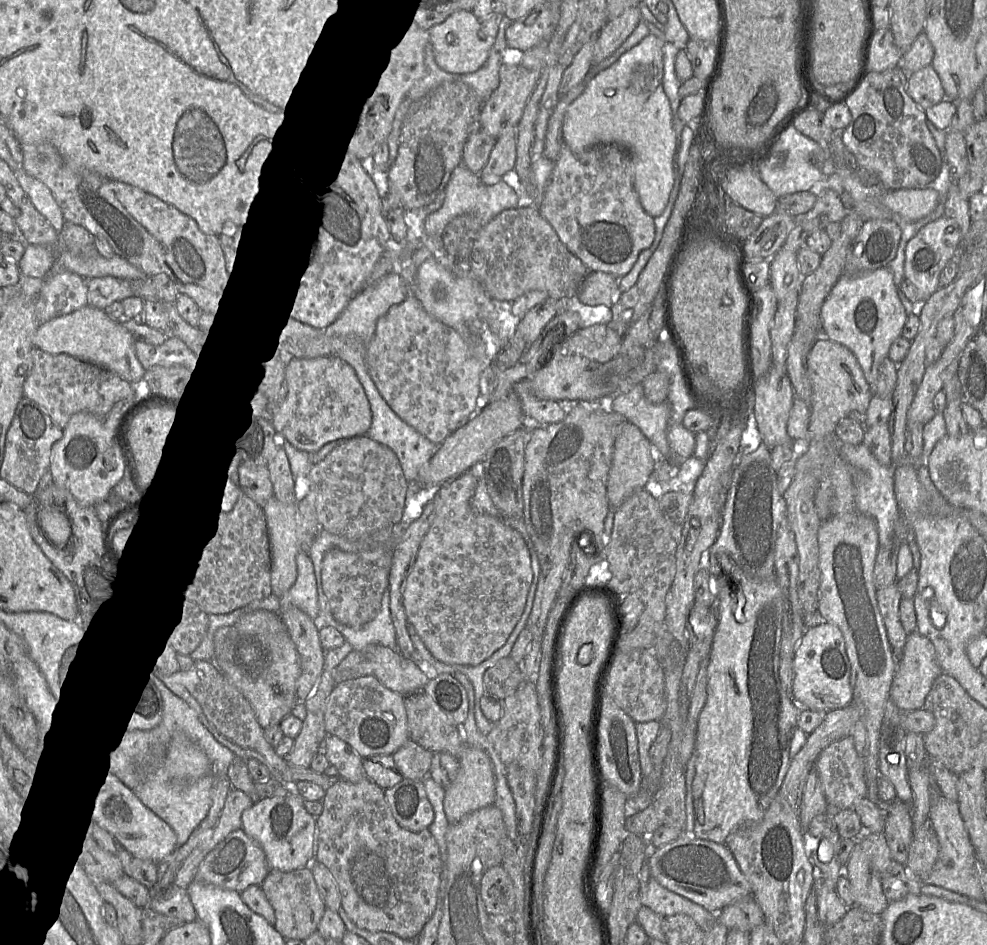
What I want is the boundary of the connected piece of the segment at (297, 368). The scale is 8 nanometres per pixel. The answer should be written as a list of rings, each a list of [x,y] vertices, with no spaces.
[[[336,357],[285,362],[282,370],[284,397],[270,413],[269,426],[277,437],[300,451],[313,453],[325,444],[366,435],[372,413],[354,369]]]

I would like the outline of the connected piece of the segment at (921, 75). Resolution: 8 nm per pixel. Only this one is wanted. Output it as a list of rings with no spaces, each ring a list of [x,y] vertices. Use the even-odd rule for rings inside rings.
[[[932,65],[908,74],[907,93],[923,110],[927,110],[945,98],[940,78]]]

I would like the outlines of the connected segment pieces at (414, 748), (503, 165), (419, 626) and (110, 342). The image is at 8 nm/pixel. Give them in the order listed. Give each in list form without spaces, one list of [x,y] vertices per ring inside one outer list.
[[[408,739],[392,757],[403,778],[422,781],[429,774],[432,755],[432,752]]]
[[[507,127],[496,138],[489,159],[480,172],[481,181],[492,185],[501,180],[501,177],[515,169],[516,162],[516,127]]]
[[[465,472],[432,491],[434,517],[429,530],[421,541],[415,563],[407,578],[403,592],[403,604],[408,621],[415,626],[418,635],[431,654],[439,661],[452,665],[479,665],[504,646],[524,611],[528,592],[533,581],[530,553],[520,533],[507,525],[503,519],[477,512],[471,507],[470,500],[478,482],[479,480],[473,474]]]
[[[91,305],[40,324],[33,337],[36,348],[51,354],[68,354],[113,372],[138,387],[145,369],[137,358],[135,341],[120,319],[111,318],[103,309]]]

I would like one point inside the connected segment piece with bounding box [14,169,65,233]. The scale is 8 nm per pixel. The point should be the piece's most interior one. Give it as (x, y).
(40, 195)

